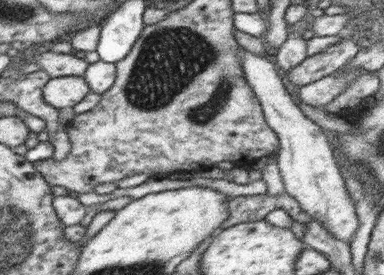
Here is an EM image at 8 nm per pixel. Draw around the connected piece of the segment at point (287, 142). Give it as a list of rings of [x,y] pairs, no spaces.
[[[243,49],[239,53],[240,64],[247,85],[257,95],[269,127],[278,135],[280,146],[276,152],[278,167],[284,183],[284,191],[300,203],[301,209],[320,221],[331,235],[350,245],[359,220],[355,213],[355,201],[347,191],[340,172],[337,151],[328,133],[313,123],[295,104],[287,92],[288,84],[274,60],[255,55]]]

